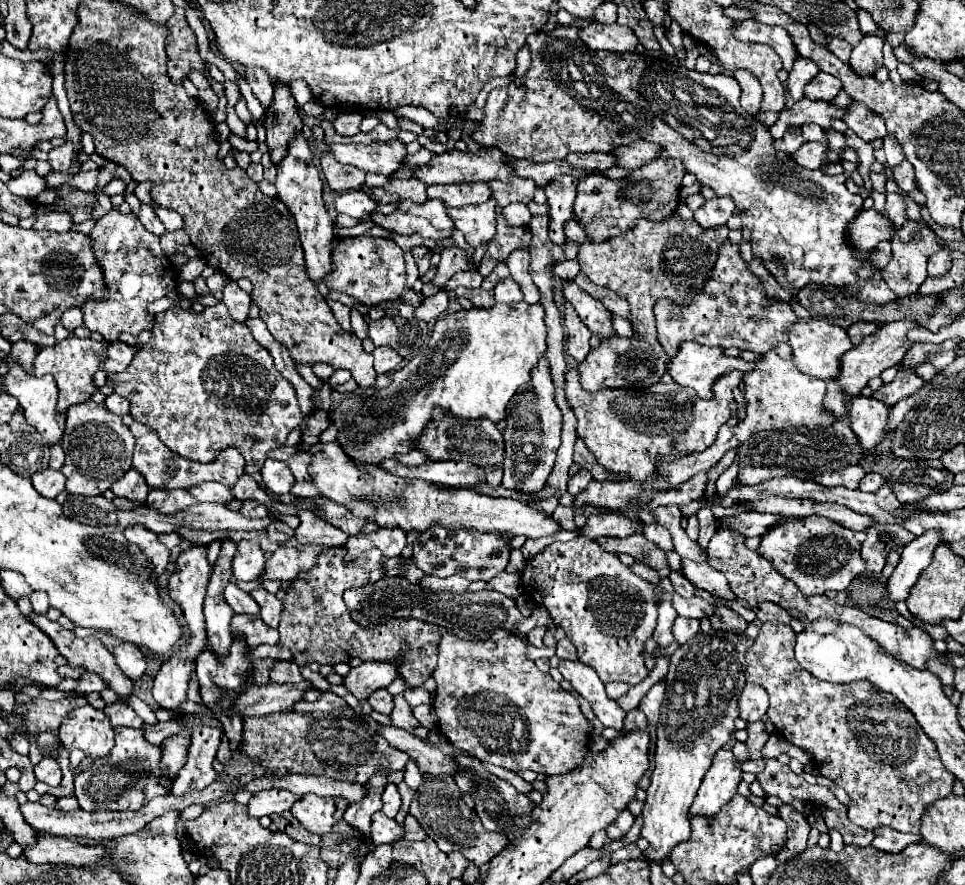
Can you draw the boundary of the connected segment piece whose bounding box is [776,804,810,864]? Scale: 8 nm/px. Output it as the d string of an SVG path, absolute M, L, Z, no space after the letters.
M780 804L778 806L778 816L788 824L786 848L782 848L782 852L778 852L778 856L776 856L776 862L784 864L786 860L790 860L790 858L794 858L794 856L798 856L800 852L806 850L806 840L808 840L810 824L806 822L804 814L796 812L788 804Z

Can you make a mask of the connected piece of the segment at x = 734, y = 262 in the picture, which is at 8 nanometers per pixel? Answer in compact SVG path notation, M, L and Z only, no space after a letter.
M726 242L720 248L718 262L714 266L714 276L710 276L710 286L706 292L690 304L690 308L682 308L672 304L670 300L658 300L656 308L656 324L658 324L658 342L674 356L680 342L692 340L706 346L718 348L740 348L756 354L766 352L766 348L774 348L778 342L786 342L782 332L786 324L794 322L794 312L788 302L774 302L766 296L762 282L746 270L746 264L740 258L740 248Z

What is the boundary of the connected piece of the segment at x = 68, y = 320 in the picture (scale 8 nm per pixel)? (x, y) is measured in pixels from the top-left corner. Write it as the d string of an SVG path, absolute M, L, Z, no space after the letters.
M70 308L70 312L66 312L66 316L62 316L62 324L70 332L76 330L78 326L82 326L82 310L80 308Z

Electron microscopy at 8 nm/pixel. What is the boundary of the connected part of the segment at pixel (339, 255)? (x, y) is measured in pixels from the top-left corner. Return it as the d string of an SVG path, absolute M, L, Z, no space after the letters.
M356 236L334 238L332 242L332 272L326 274L324 284L330 290L344 292L366 306L378 306L382 302L402 302L418 308L426 298L422 292L406 286L406 260L404 250L388 238Z

